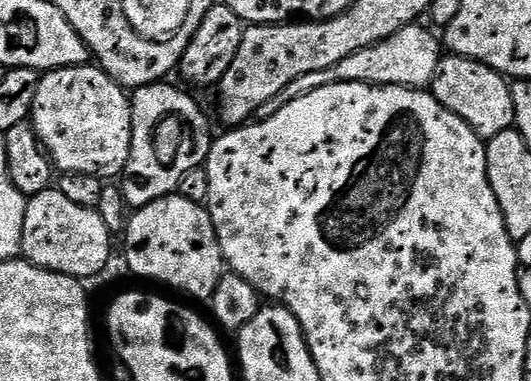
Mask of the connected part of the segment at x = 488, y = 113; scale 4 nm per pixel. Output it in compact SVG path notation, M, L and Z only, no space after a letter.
M450 54L438 63L432 93L438 103L448 108L448 112L460 116L460 120L469 124L479 138L489 140L514 126L514 105L510 87L511 83L490 66L471 58L461 58L459 54Z

